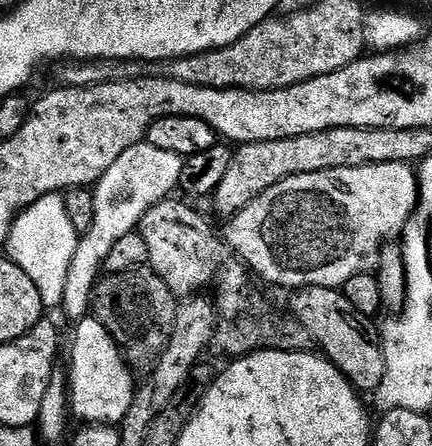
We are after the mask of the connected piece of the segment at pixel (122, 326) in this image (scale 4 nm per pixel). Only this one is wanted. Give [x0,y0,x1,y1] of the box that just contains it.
[91,267,177,363]

